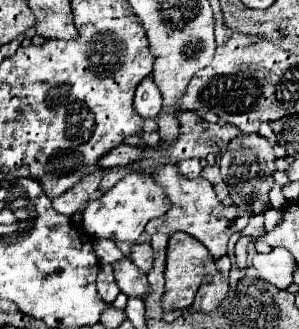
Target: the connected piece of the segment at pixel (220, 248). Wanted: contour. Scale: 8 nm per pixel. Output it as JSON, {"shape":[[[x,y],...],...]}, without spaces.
{"shape":[[[174,163],[158,165],[154,171],[156,171],[156,183],[160,183],[164,187],[168,199],[172,201],[172,209],[166,215],[162,215],[160,219],[152,219],[146,227],[146,233],[148,235],[154,235],[154,233],[172,235],[176,231],[184,231],[184,233],[196,237],[208,249],[208,253],[212,255],[214,261],[224,257],[228,253],[230,235],[244,229],[246,223],[250,221],[250,215],[246,211],[238,209],[236,205],[228,205],[228,207],[222,205],[216,199],[216,193],[206,179],[202,179],[202,177],[186,179],[178,173]]]}

